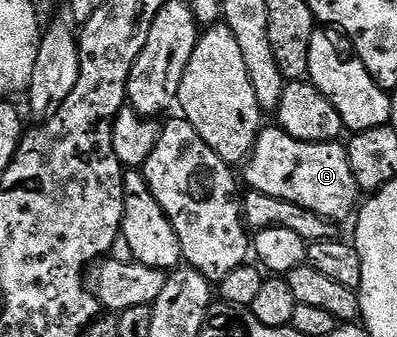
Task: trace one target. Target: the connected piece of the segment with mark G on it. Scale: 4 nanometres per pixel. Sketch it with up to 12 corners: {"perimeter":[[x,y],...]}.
{"perimeter":[[264,126],[251,191],[341,222],[357,211],[343,143]]}

